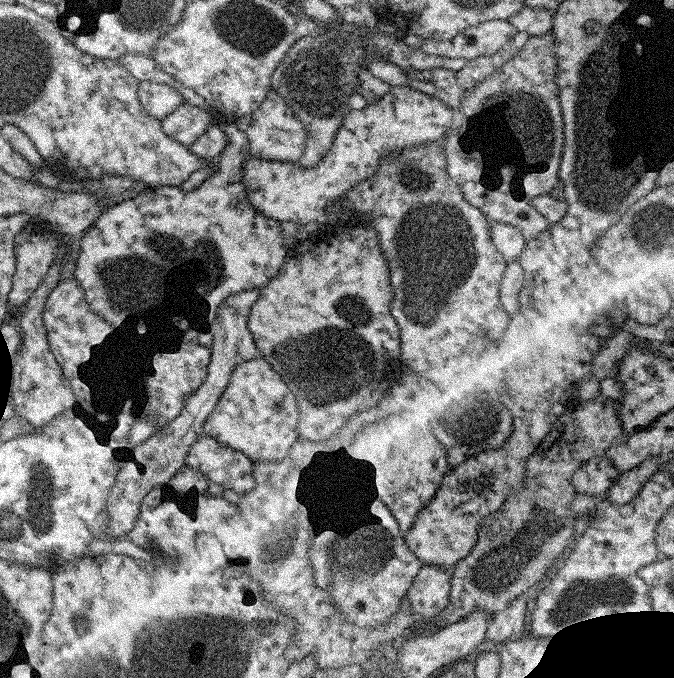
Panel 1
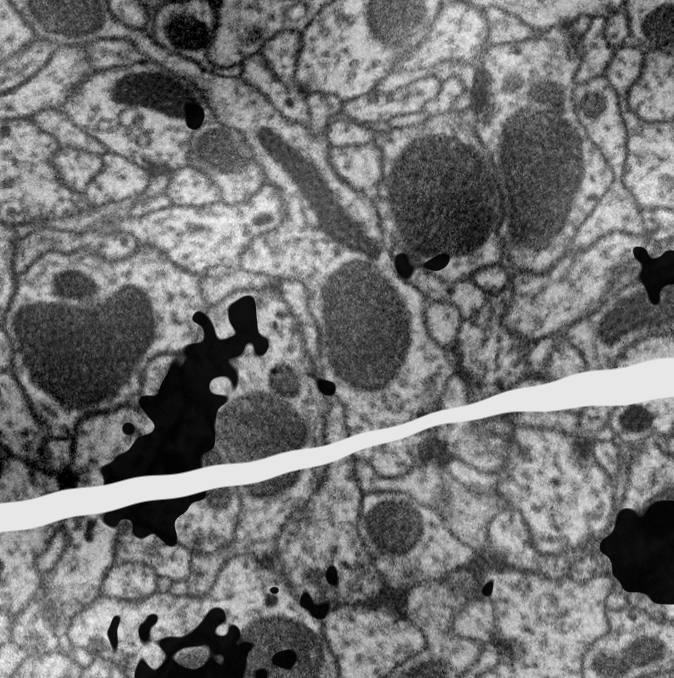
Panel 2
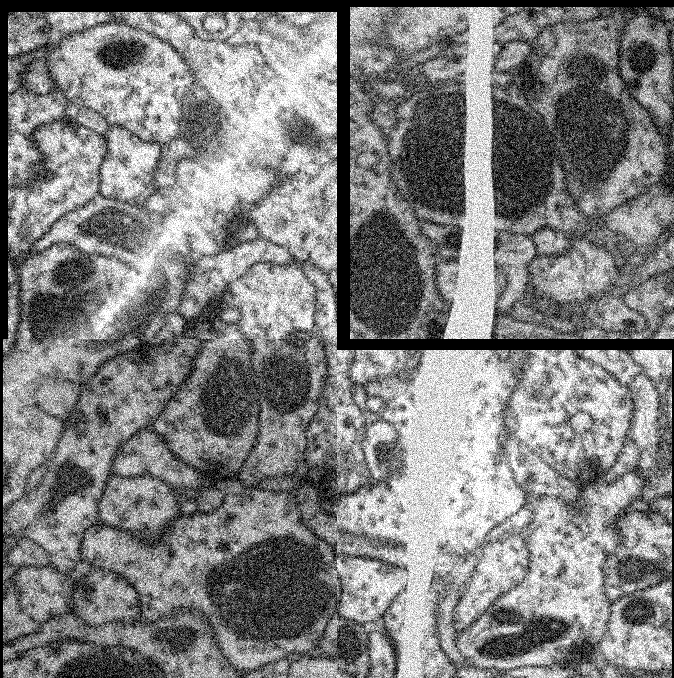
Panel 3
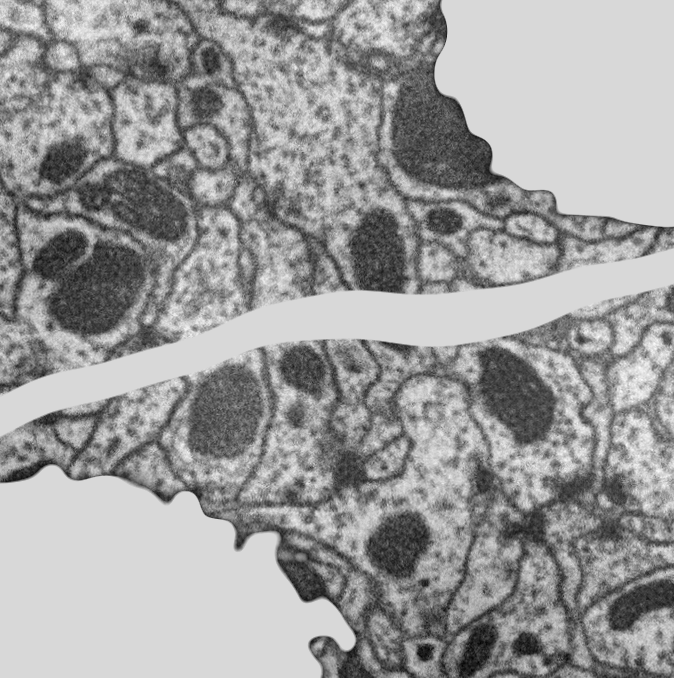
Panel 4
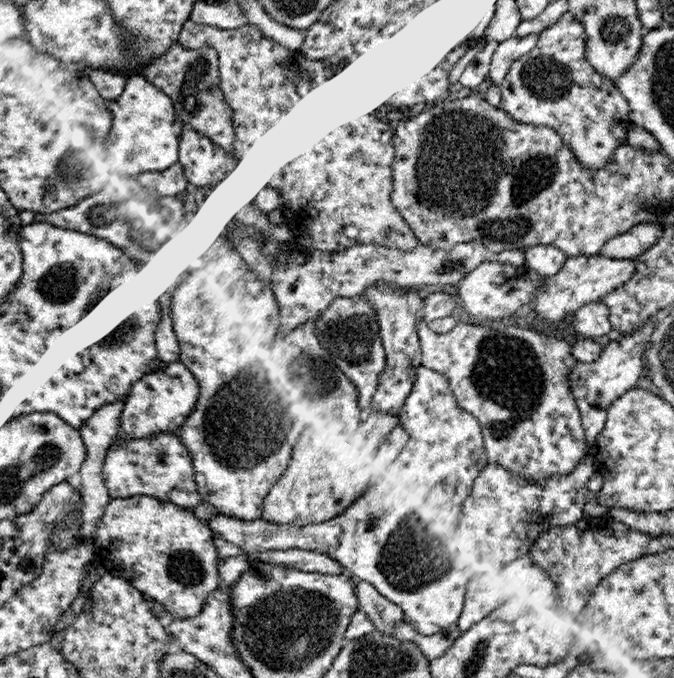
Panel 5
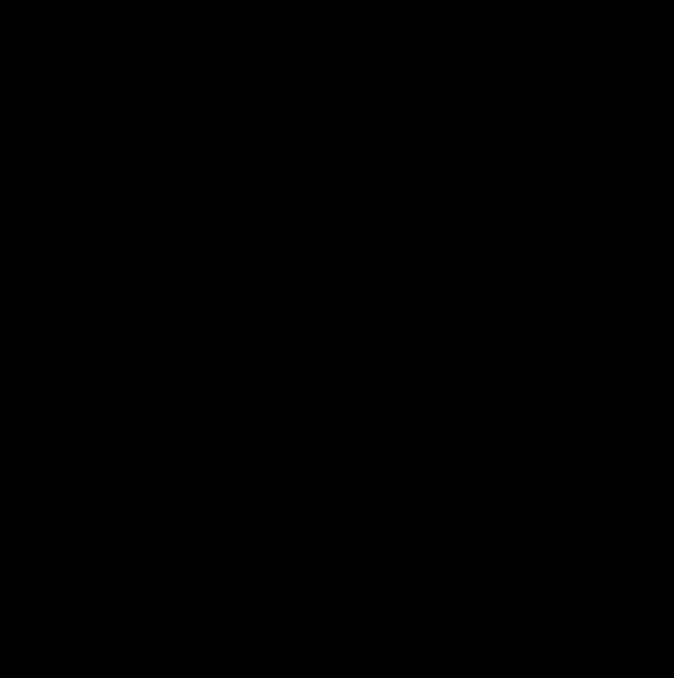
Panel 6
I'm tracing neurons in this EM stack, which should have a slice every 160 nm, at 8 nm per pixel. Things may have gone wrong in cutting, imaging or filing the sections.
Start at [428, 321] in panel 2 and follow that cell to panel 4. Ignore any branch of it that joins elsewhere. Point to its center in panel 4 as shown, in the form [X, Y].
[435, 263]

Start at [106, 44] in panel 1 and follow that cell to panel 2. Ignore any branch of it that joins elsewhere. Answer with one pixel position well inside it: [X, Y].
[47, 90]

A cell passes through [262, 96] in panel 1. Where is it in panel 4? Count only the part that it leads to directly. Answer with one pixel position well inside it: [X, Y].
[111, 24]

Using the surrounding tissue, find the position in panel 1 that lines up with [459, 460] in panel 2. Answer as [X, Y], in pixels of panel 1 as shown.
[541, 357]

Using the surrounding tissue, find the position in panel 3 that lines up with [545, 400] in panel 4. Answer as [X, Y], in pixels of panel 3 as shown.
[564, 385]

